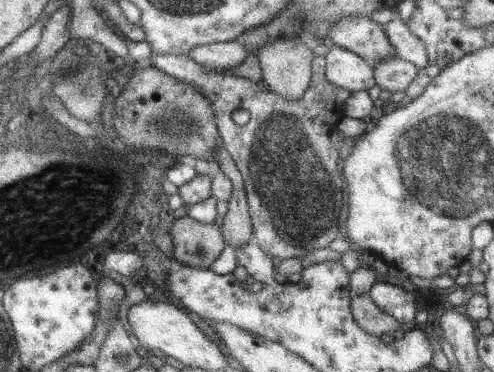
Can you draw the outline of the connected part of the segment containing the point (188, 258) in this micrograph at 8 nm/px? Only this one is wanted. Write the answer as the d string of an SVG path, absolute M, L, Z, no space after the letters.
M189 215L173 219L168 231L173 246L172 257L187 266L201 269L208 268L226 246L223 234L218 225L215 223L199 223L199 221L195 221L195 219L191 219Z

